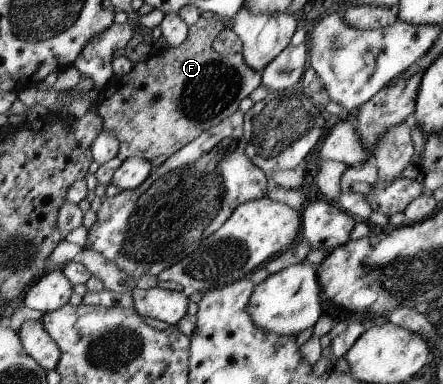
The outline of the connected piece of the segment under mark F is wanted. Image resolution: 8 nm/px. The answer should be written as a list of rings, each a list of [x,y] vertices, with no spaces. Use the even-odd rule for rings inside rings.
[[[200,16],[197,21],[194,22],[194,24],[187,26],[187,35],[182,44],[179,44],[176,47],[167,47],[159,52],[152,52],[144,60],[133,65],[133,67],[126,74],[124,74],[124,76],[108,79],[106,86],[98,91],[99,96],[94,102],[94,112],[96,112],[100,117],[102,130],[104,132],[112,132],[112,136],[114,136],[116,140],[119,140],[119,148],[116,151],[116,160],[110,159],[110,162],[105,162],[96,169],[97,184],[108,185],[110,178],[112,178],[112,174],[114,174],[114,170],[116,170],[116,168],[122,164],[122,161],[126,160],[128,157],[140,157],[144,160],[150,161],[155,156],[168,157],[171,154],[174,154],[174,152],[192,142],[192,140],[194,140],[197,136],[200,136],[205,130],[216,126],[216,124],[222,122],[224,118],[228,118],[228,116],[234,114],[236,109],[238,109],[238,103],[240,100],[242,100],[242,98],[248,97],[248,94],[250,94],[250,92],[252,92],[252,90],[259,85],[260,73],[250,70],[250,68],[246,66],[244,60],[242,60],[241,54],[224,55],[217,53],[212,48],[212,41],[227,24],[228,23],[225,23],[219,17],[214,16],[210,19],[206,19]]]

